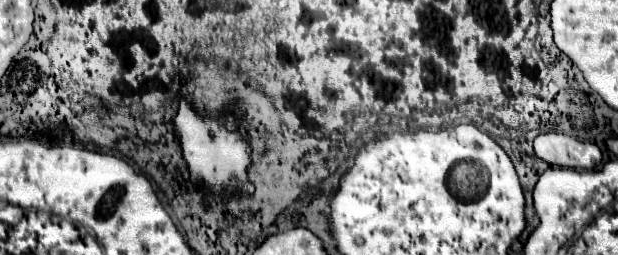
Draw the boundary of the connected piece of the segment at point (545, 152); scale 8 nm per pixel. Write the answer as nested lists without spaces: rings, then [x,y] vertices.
[[[539,134],[533,140],[535,156],[551,166],[593,170],[601,166],[601,150],[591,142],[575,140],[567,134]]]

